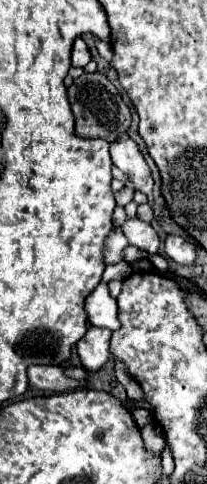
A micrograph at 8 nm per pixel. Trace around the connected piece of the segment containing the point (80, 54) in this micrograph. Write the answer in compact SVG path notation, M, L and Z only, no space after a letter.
M81 38L75 40L75 44L73 44L73 52L71 52L71 58L73 58L73 66L77 66L77 68L85 68L87 62L91 60L89 48L87 48L87 44L85 44Z

